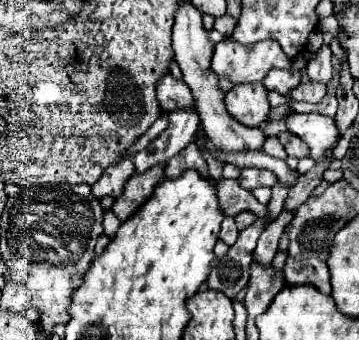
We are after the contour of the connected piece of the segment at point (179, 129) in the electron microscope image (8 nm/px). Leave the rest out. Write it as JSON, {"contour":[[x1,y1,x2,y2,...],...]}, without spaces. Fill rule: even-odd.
{"contour":[[174,111,168,117,168,129,144,151,134,153,132,161,136,173,144,173,152,165,166,165,174,155,178,155,188,143,194,141,196,127,200,125,200,117,196,111]]}

